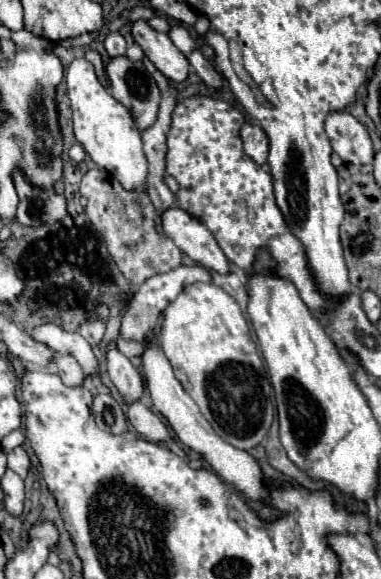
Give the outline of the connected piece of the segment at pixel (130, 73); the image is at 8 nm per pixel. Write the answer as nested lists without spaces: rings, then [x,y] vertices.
[[[121,55],[107,61],[105,73],[109,77],[113,97],[131,111],[141,131],[149,129],[157,119],[161,93],[145,65]]]

